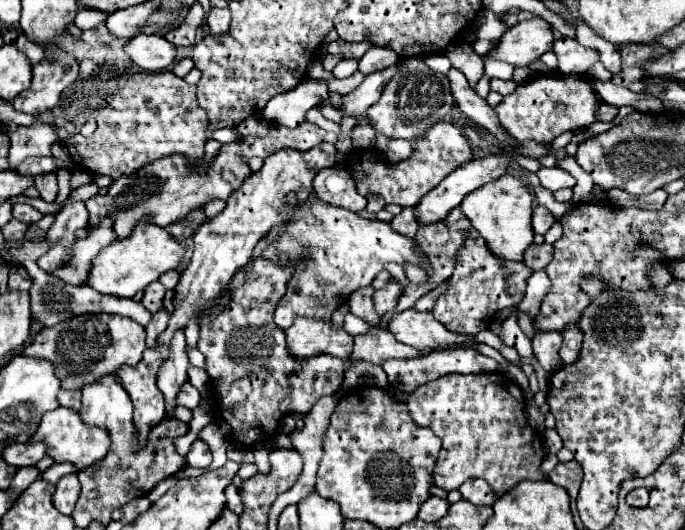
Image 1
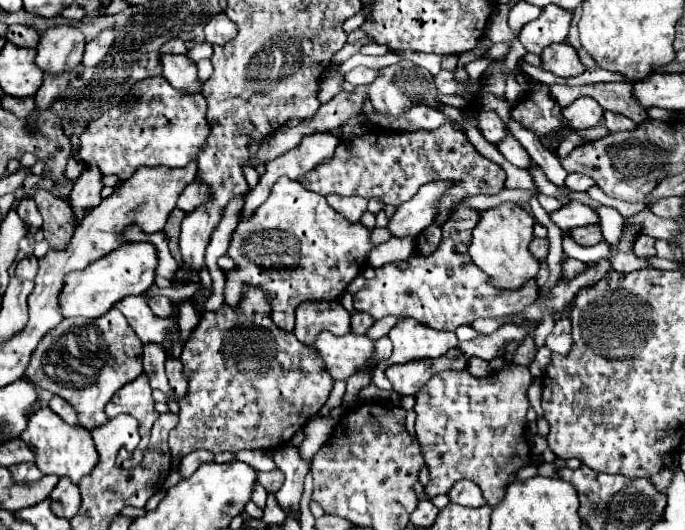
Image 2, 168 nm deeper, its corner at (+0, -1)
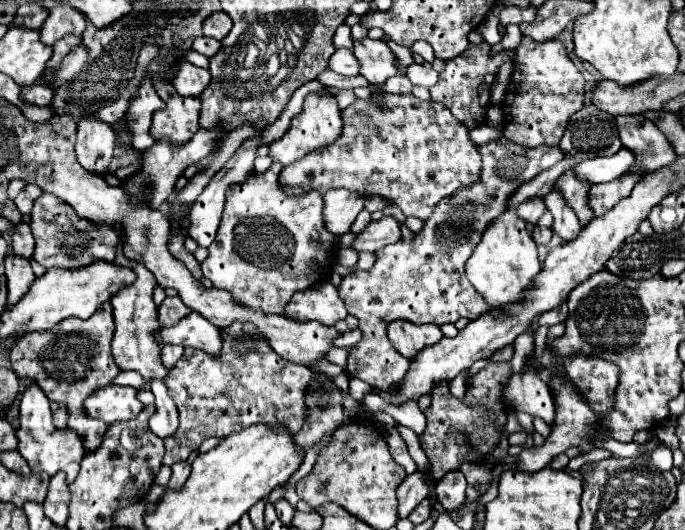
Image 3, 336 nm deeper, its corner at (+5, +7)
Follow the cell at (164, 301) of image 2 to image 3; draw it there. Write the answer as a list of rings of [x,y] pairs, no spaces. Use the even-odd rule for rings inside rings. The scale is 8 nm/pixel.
[[[165,297],[163,305],[159,307],[159,321],[165,327],[173,327],[177,321],[187,317],[189,313],[191,313],[191,309],[185,309],[185,305],[181,305],[179,297]]]

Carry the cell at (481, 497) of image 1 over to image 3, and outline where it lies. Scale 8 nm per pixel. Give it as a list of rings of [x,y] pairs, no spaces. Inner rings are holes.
[[[461,471],[445,473],[435,485],[435,493],[441,507],[445,511],[455,511],[465,501],[465,487],[467,487],[467,481]]]

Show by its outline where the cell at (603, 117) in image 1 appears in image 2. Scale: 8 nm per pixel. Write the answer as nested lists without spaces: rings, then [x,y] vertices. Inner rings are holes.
[[[610,111],[604,113],[604,123],[606,123],[606,127],[610,129],[610,133],[626,131],[626,129],[634,129],[634,127],[636,127],[636,123],[630,121],[628,117],[618,115],[618,113],[610,113]]]

